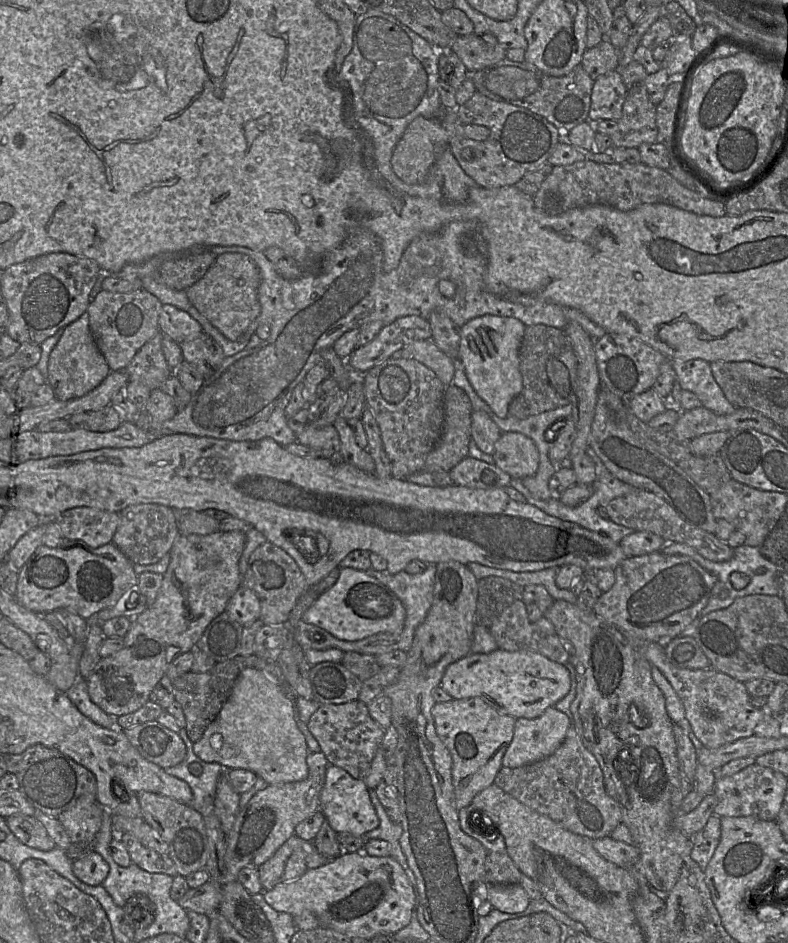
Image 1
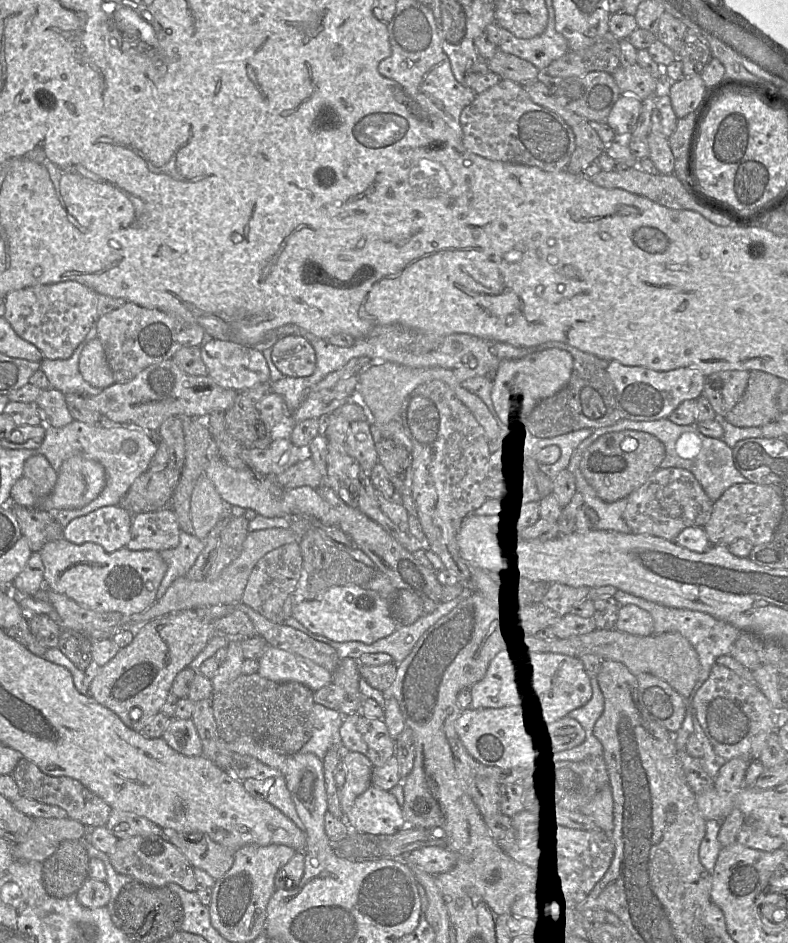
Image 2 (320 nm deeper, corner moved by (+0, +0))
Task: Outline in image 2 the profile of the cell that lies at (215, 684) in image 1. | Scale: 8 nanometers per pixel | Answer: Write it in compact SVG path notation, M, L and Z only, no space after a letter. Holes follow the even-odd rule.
M258 672L241 674L210 698L219 737L230 743L250 736L280 754L296 754L313 734L313 693L298 682L277 683L260 676Z

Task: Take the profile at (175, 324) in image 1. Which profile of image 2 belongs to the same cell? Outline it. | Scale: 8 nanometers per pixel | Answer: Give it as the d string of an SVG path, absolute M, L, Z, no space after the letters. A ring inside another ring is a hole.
M212 339L200 346L200 352L208 376L222 388L243 391L270 382L267 361L256 347L244 346L231 340Z

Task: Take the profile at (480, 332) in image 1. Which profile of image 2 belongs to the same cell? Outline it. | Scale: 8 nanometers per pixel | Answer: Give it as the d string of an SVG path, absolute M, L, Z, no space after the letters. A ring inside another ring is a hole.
M558 348L536 351L520 359L503 360L496 370L491 392L493 408L499 423L506 429L525 429L535 408L566 386L573 364L573 356Z

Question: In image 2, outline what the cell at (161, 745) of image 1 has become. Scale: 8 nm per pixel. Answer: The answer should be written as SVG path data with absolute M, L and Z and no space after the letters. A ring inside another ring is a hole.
M170 718L162 738L180 754L188 757L203 755L202 743L192 718Z

